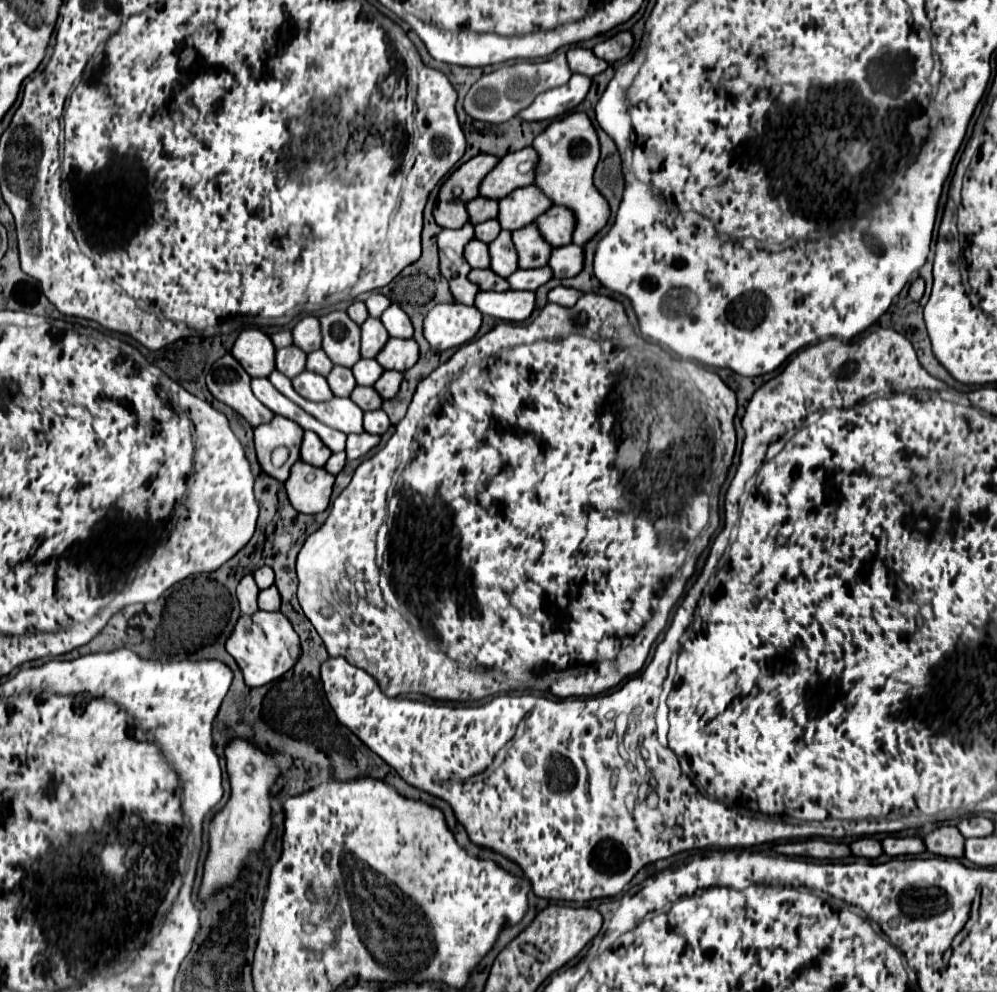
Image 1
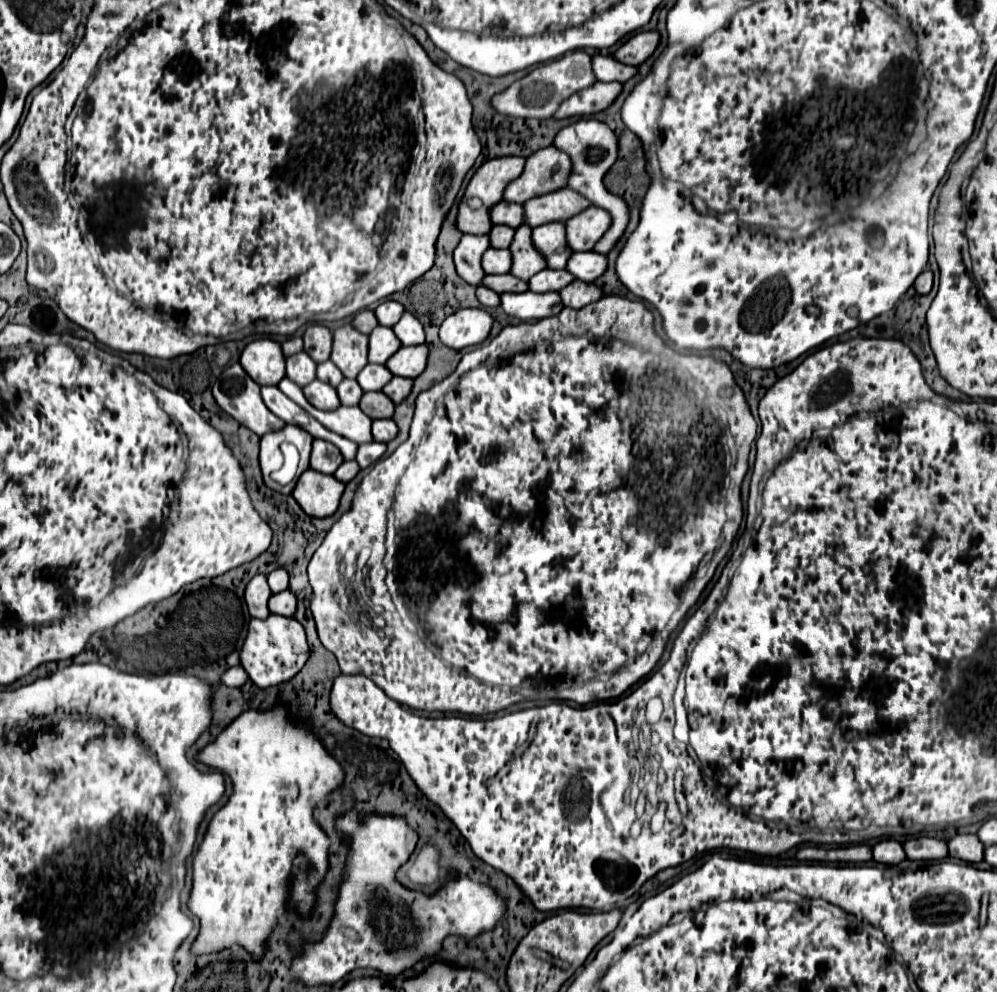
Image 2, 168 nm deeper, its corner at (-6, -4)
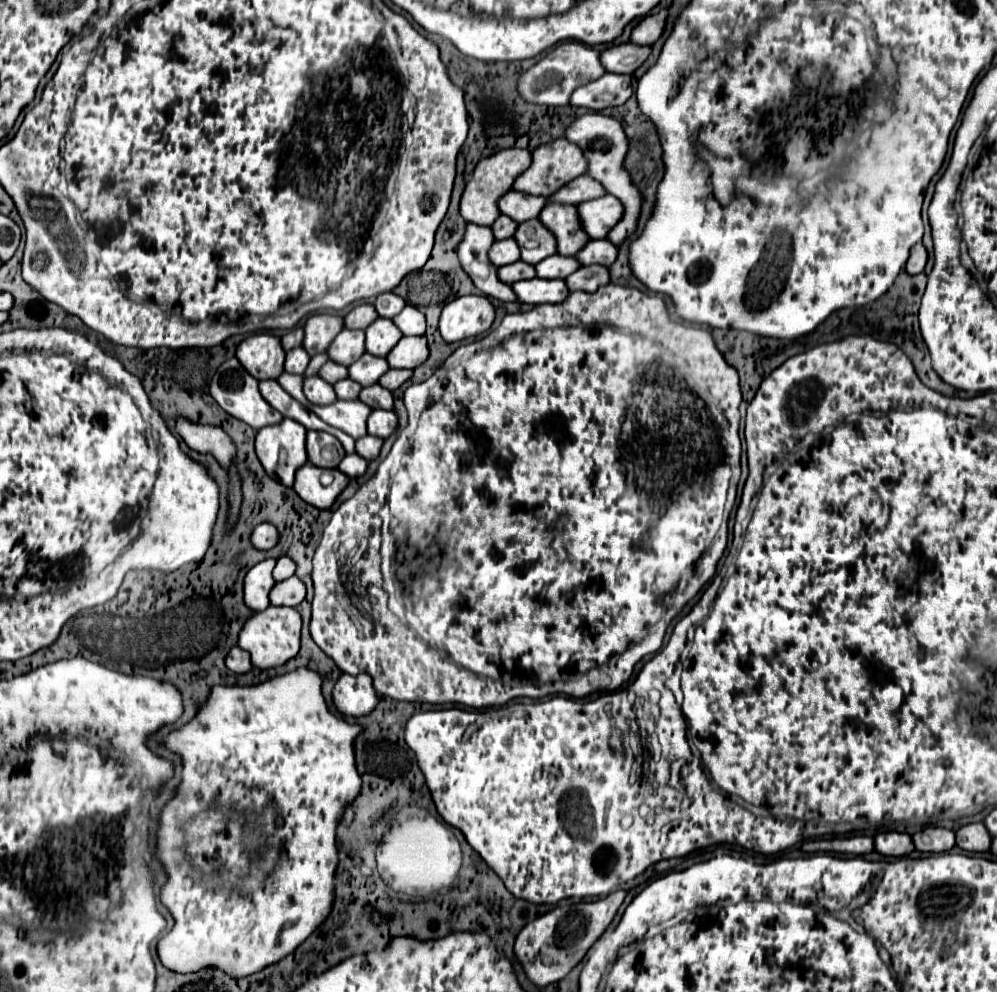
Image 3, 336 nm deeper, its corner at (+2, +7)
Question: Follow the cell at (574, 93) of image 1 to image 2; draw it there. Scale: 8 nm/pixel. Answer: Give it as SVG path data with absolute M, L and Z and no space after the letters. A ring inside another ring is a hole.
M597 81L593 87L587 87L585 91L579 91L577 95L571 95L561 107L557 109L557 119L565 117L585 117L605 111L613 101L621 95L623 85L621 83L601 83Z

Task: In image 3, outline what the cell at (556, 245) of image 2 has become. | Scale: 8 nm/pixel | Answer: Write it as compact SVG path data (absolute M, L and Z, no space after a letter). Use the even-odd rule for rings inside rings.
M547 204L539 214L541 224L555 236L557 254L575 256L587 242L587 234L577 224L577 208L567 204Z

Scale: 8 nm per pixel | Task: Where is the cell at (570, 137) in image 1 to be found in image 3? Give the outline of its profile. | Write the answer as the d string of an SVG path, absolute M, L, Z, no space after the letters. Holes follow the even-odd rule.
M589 112L589 114L583 114L577 120L573 120L573 124L569 124L569 128L565 130L565 138L569 142L577 144L583 150L583 154L587 158L587 164L589 164L587 176L591 176L593 180L601 182L607 194L611 194L617 200L621 200L621 204L623 204L623 218L607 234L609 242L621 244L635 230L639 208L641 208L639 192L631 184L629 174L623 170L623 160L625 160L625 154L627 154L627 138L625 138L625 132L623 132L621 124L615 118L605 116L601 112Z

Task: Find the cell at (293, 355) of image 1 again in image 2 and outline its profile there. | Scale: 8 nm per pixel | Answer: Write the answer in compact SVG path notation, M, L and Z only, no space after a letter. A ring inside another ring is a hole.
M305 351L287 357L287 377L299 387L305 387L315 381L315 367L317 363Z

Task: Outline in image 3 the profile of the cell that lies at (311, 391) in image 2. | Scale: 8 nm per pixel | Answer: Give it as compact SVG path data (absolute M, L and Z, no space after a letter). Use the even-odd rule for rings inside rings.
M309 376L303 380L303 392L313 404L333 404L337 400L333 386L319 376Z

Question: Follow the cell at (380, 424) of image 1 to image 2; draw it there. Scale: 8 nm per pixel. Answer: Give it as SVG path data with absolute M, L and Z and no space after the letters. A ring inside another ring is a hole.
M379 419L373 421L373 439L381 441L381 443L389 443L391 439L395 439L399 433L399 427L395 425L393 419Z

